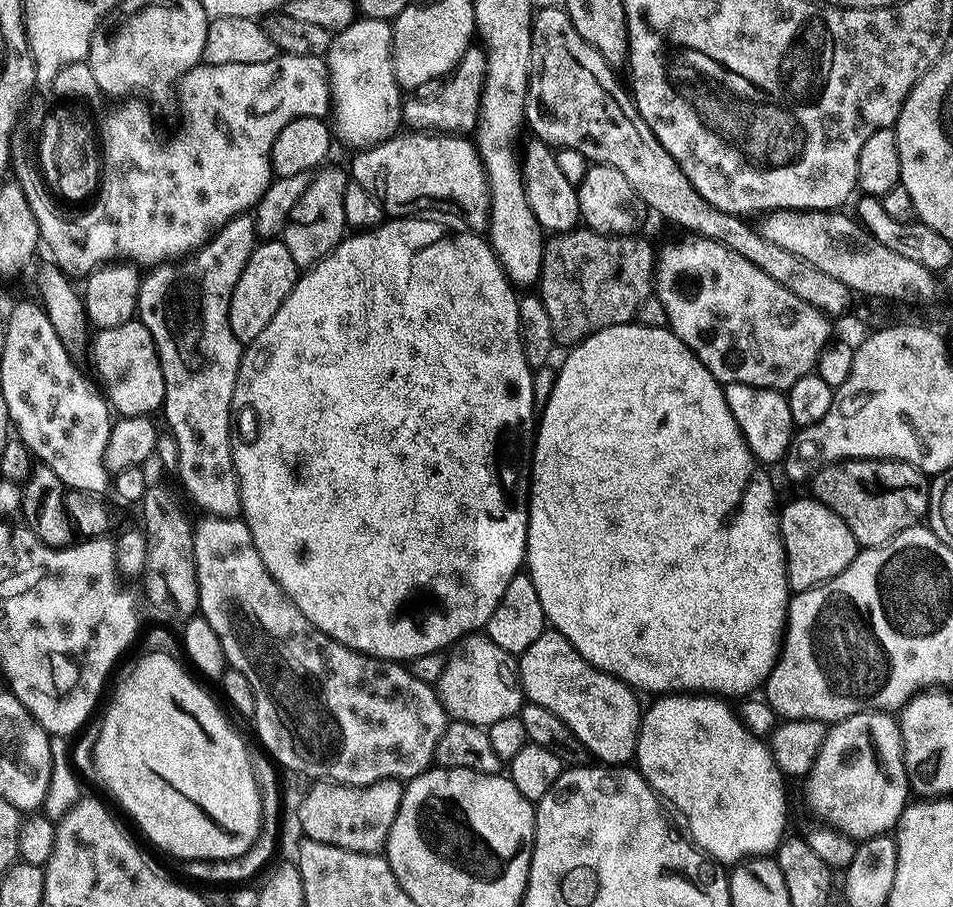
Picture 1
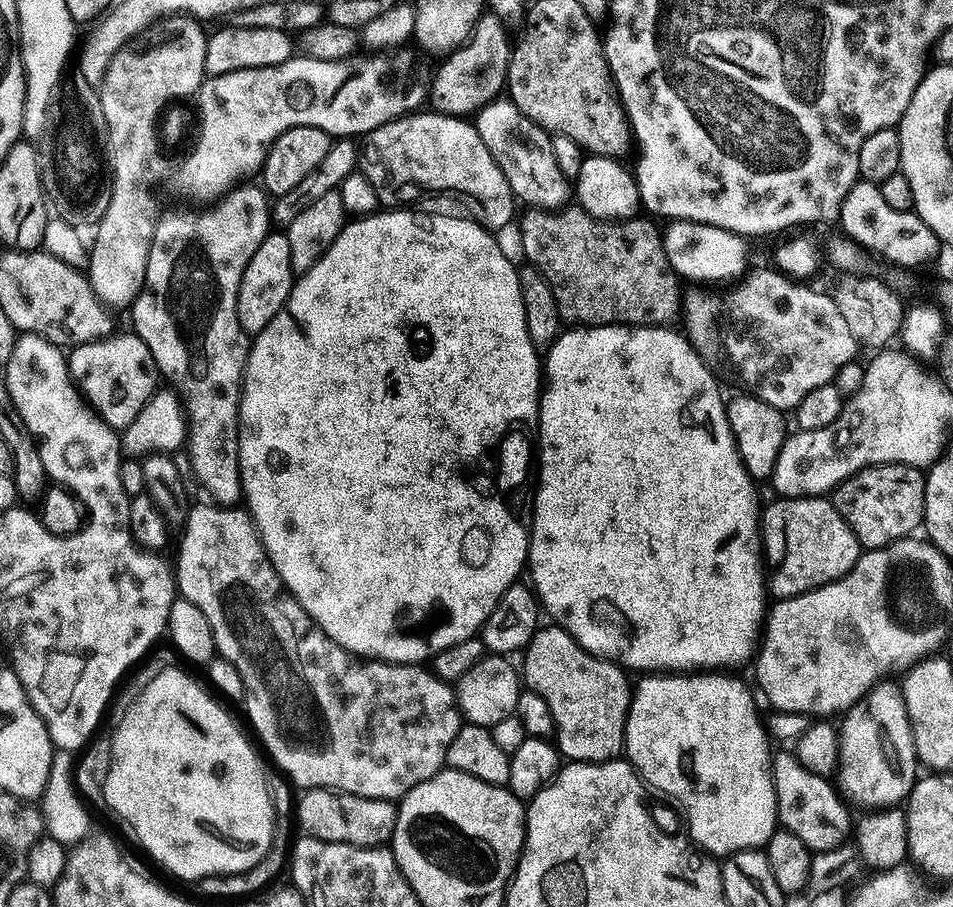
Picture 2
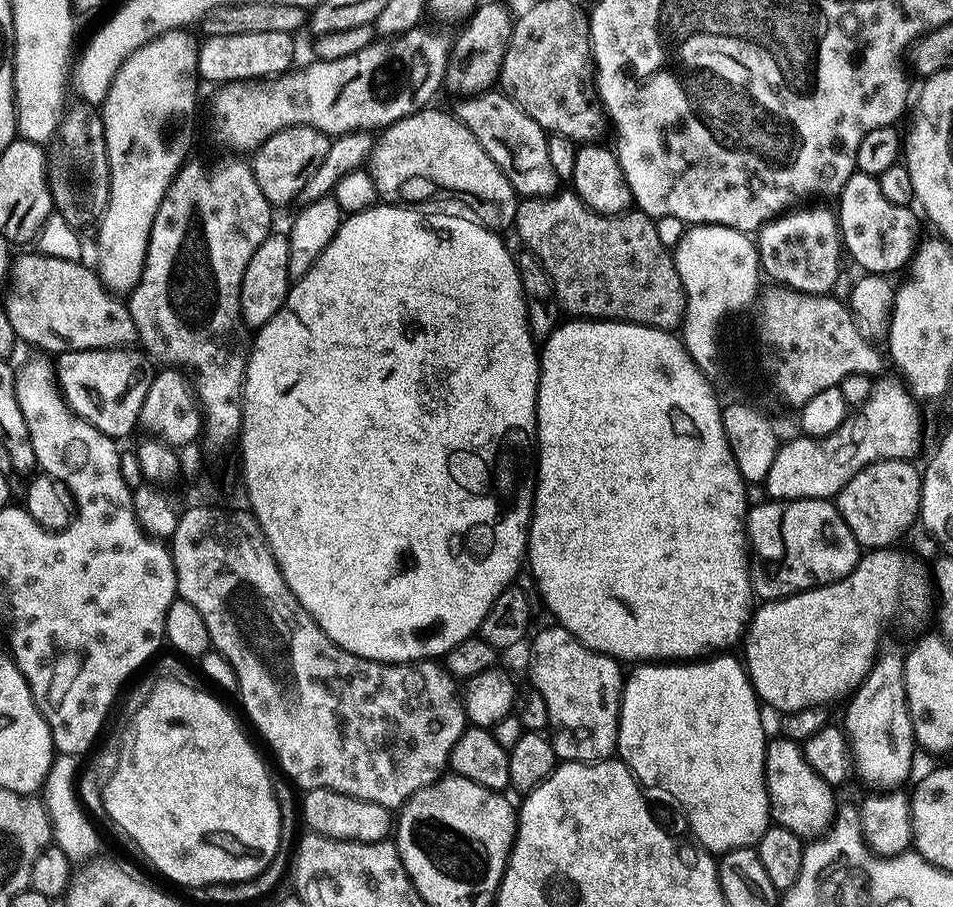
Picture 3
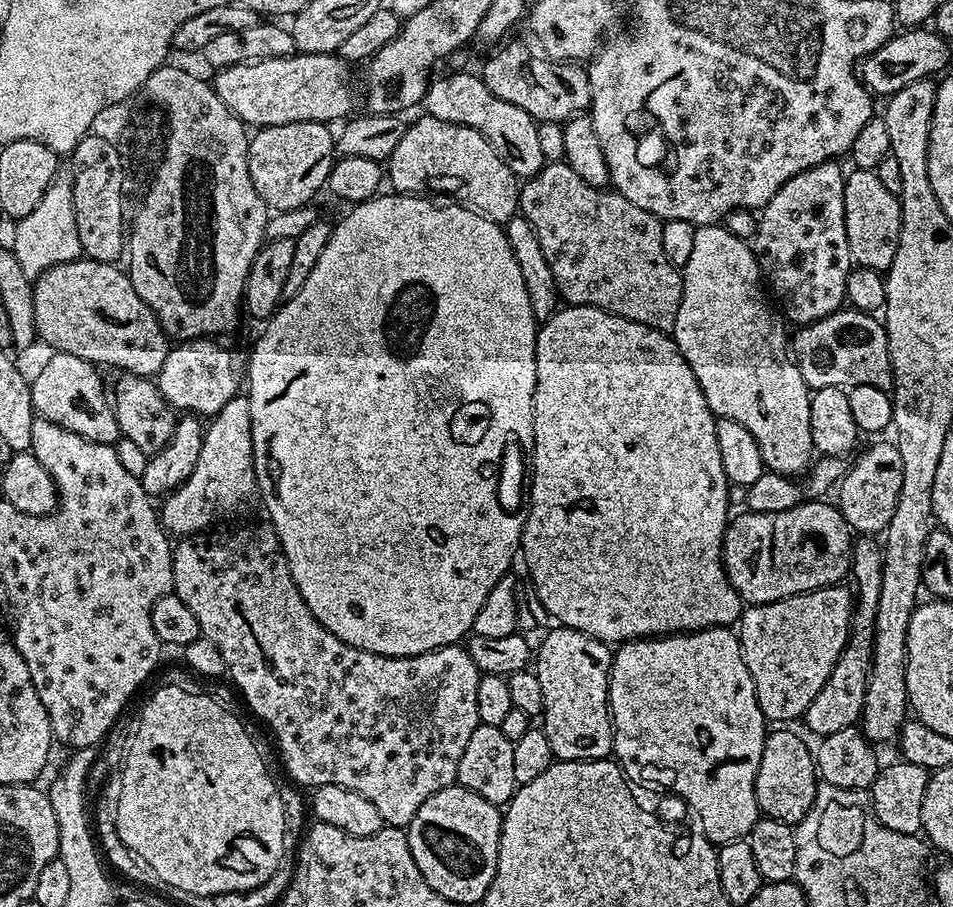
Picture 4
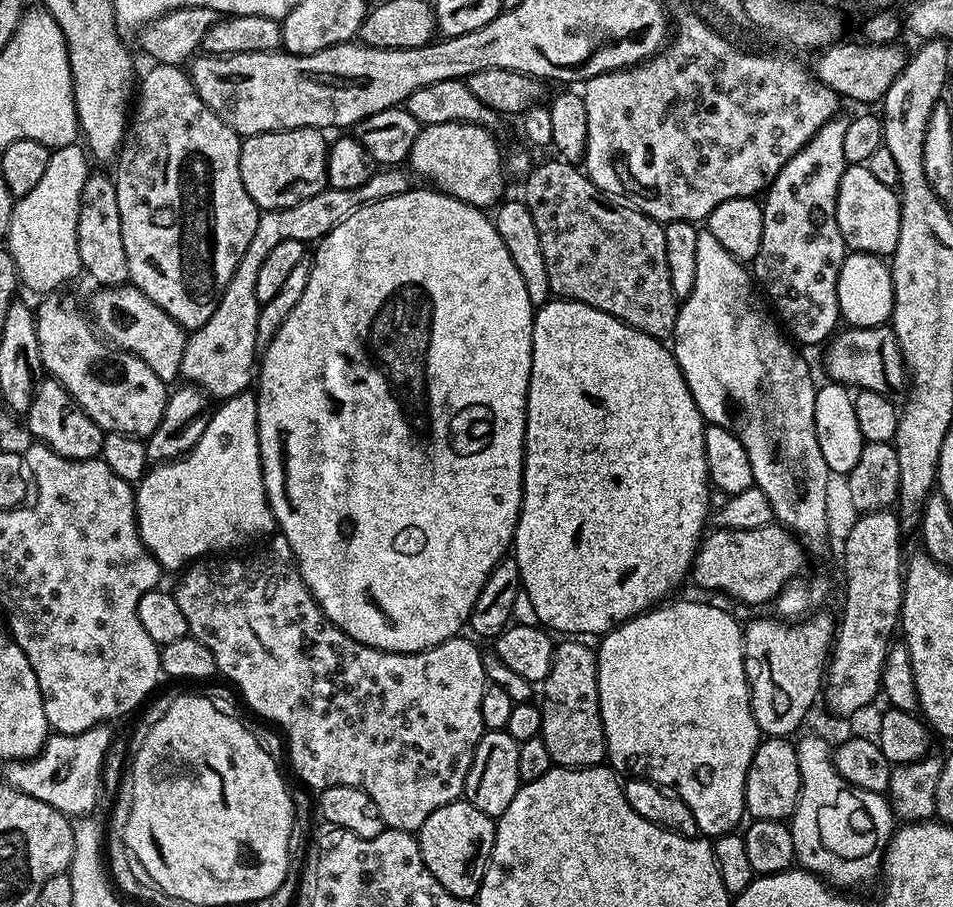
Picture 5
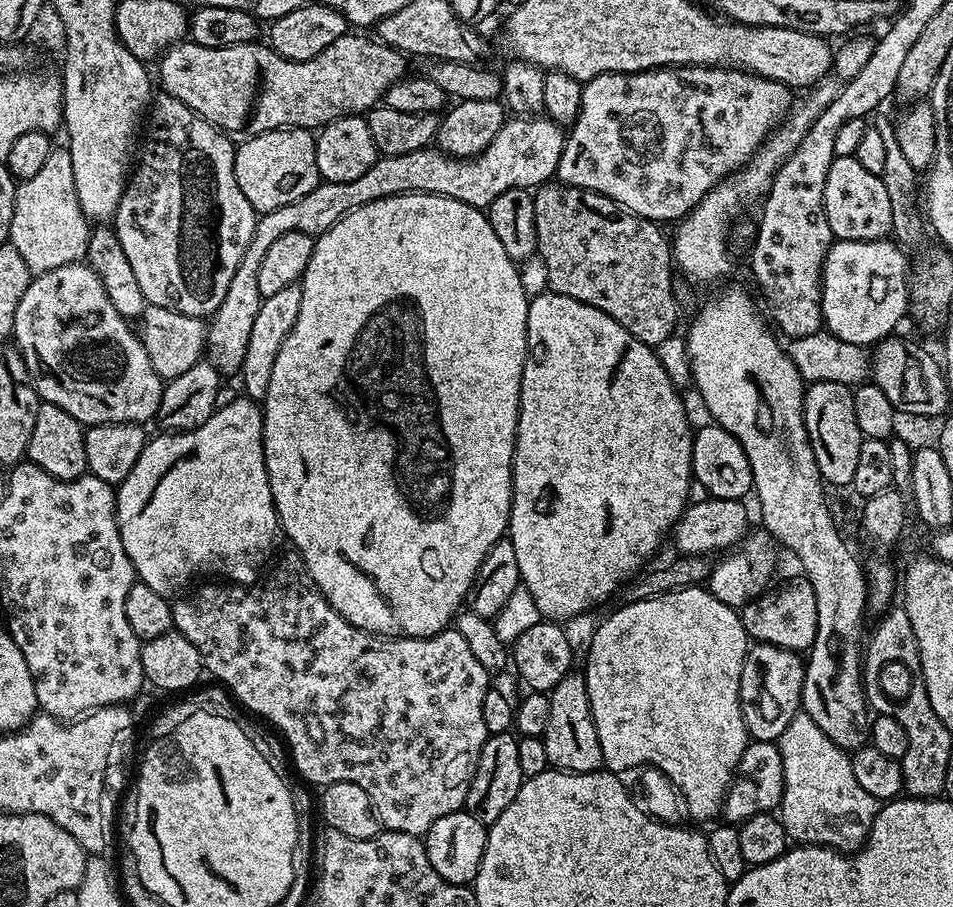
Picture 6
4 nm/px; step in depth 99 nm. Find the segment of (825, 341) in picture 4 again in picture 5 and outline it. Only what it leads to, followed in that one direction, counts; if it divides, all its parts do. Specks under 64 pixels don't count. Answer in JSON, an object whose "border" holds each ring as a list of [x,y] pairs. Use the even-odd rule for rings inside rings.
{"border":[[[848,326],[843,330],[837,331],[827,345],[827,348],[829,347],[828,353],[824,356],[824,368],[828,371],[827,379],[845,386],[856,384],[855,387],[857,389],[878,390],[878,394],[886,394],[893,398],[899,397],[899,392],[901,391],[901,395],[906,388],[906,369],[904,359],[900,353],[900,347],[898,346],[898,338],[892,333],[891,327],[854,328]]]}

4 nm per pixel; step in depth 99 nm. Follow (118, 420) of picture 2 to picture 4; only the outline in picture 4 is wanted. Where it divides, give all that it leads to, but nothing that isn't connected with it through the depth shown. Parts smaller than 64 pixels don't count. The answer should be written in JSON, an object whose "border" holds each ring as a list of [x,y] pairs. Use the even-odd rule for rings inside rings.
{"border":[[[53,351],[52,357],[40,368],[40,373],[31,377],[32,411],[39,419],[49,420],[66,430],[86,438],[90,442],[115,445],[121,439],[120,427],[116,415],[112,412],[112,402],[109,393],[104,392],[104,380],[100,377],[101,369],[82,358],[74,358],[74,354]]]}

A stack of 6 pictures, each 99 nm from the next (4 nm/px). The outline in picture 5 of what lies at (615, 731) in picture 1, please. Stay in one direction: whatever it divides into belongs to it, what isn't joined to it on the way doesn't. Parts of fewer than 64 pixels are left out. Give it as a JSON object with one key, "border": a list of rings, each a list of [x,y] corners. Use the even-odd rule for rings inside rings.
{"border":[[[564,638],[555,645],[552,654],[550,674],[542,682],[544,700],[539,701],[542,714],[542,730],[540,739],[546,742],[546,750],[550,750],[553,765],[562,768],[595,768],[603,765],[606,760],[604,747],[604,727],[600,717],[600,703],[598,702],[598,666],[596,653],[587,648],[580,638]]]}

